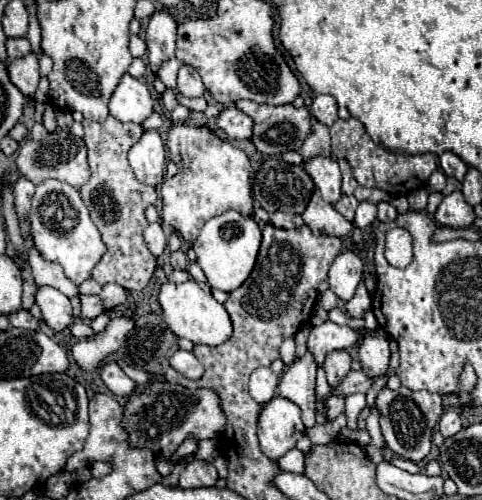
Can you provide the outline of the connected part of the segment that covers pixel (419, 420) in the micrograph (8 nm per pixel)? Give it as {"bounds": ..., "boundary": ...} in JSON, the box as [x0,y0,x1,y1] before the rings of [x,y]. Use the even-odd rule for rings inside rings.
{"bounds":[375,387,443,463],"boundary":[[[385,387],[379,391],[375,405],[381,417],[381,431],[387,441],[387,447],[409,461],[417,461],[417,463],[423,461],[431,449],[433,429],[443,413],[441,395],[431,391],[411,391],[407,387],[399,387],[397,391]]]}

